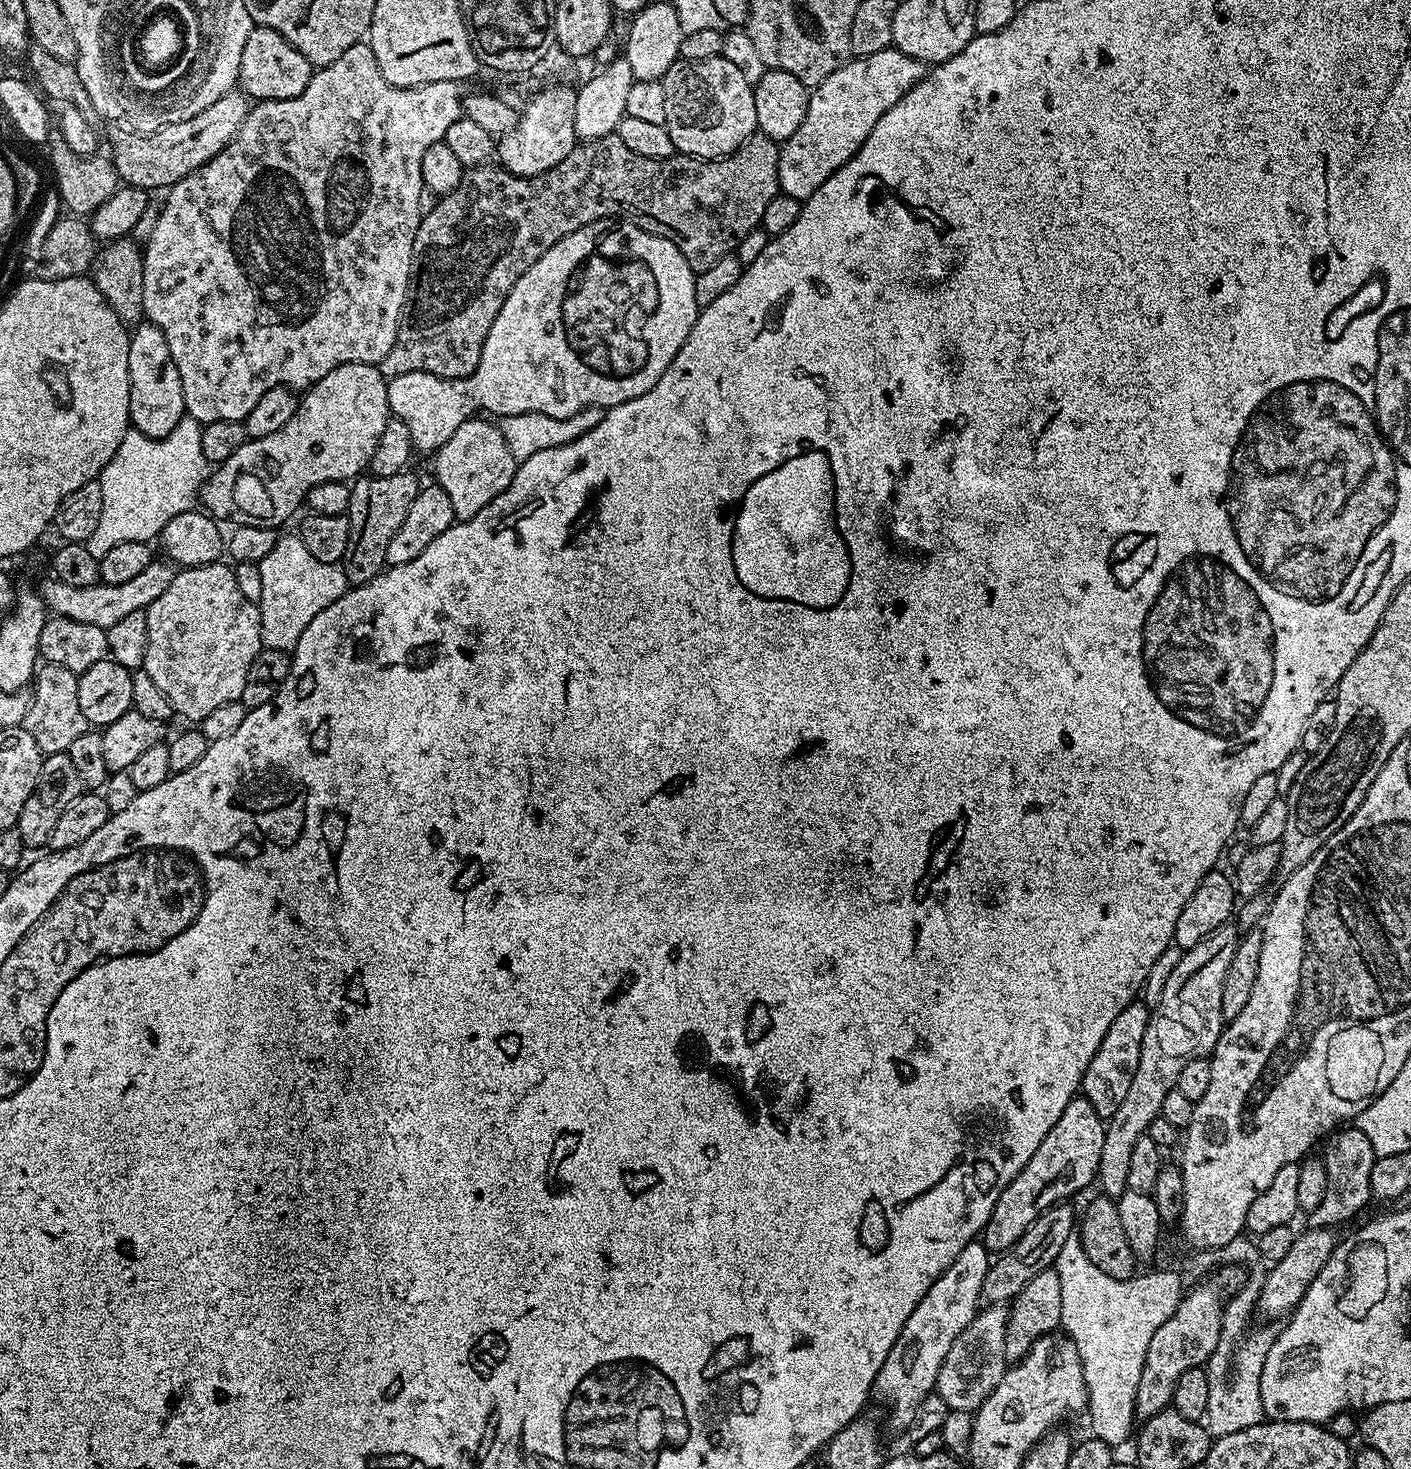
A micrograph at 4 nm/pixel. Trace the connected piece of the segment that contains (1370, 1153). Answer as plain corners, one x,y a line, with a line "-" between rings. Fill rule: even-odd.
1341,1126
1328,1133
1323,1141
1322,1159
1326,1166
1326,1194
1318,1210
1307,1213
1307,1223
1313,1228
1339,1229
1339,1224
1352,1220
1372,1200
1370,1170
1374,1170
1377,1155
1370,1146
1370,1138
1355,1126

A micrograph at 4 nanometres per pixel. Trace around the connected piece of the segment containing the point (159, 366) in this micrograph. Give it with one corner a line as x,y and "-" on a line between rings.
141,322
130,332
130,414
131,427
137,432
157,440
174,426
186,413
182,398
182,378
178,378
178,366
170,358
170,346
166,343
166,334
158,330
151,322

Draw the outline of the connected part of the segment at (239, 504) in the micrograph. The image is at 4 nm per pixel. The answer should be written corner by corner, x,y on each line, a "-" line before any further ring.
374,364
338,366
299,397
290,422
286,422
282,430
274,430
274,434
266,434
266,438
245,439
244,444
205,479
199,503
220,522
232,520
233,525
279,529
280,524
286,523
299,510
300,504
302,508
312,488
322,483
355,481
368,468
388,419
388,380
379,367

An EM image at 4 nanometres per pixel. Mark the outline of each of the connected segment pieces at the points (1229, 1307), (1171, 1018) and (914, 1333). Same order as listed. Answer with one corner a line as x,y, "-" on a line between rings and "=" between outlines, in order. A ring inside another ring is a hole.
1246,1284
1225,1303
1222,1334
1206,1365
1210,1378
1210,1399
1204,1420
1213,1437
1225,1437
1237,1430
1261,1424
1265,1419
1261,1396
1262,1366
1265,1365
1270,1346
1276,1340
1277,1329
1258,1328
1251,1331
1248,1328
1258,1296
1259,1287
=
1235,923
1218,926
1218,930
1181,955
1174,970
1170,970
1170,978
1166,978
1162,986
1162,994
1155,997
1146,1034
1142,1034
1138,1070
1134,1070
1134,1078
1130,1078
1130,1091
1104,1129
1098,1173
1098,1188
1100,1184
1099,1191
1103,1195
1115,1198
1128,1191
1134,1142
1146,1135
1150,1122
1160,1115
1162,1101
1176,1088
1178,1074
1182,1074
1186,1062
1211,1057
1216,1049
1218,1038
1226,1027
1222,1014
1222,982
1226,982
1226,970
1230,970
1230,961
1234,959
1240,938
=
983,1243
968,1244
966,1250
962,1250
962,1254
958,1254
958,1258
954,1258
954,1262
950,1262
948,1269
930,1286
930,1290
926,1290
922,1302
914,1306
914,1314
906,1318
906,1326
902,1326
886,1362
882,1362
882,1370
878,1370
874,1385
875,1395
880,1395
892,1411
894,1427
907,1429
920,1403
933,1395
938,1370
942,1370
942,1362
950,1352
950,1346
954,1346
954,1338
966,1330
981,1307
980,1291
989,1263
990,1253

